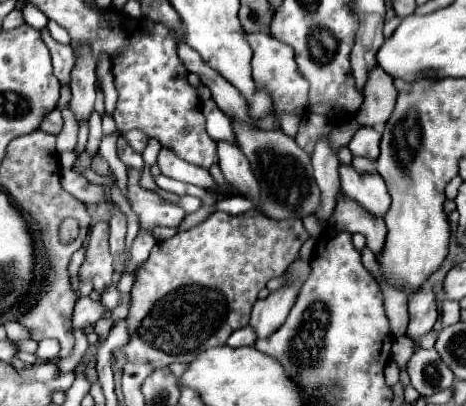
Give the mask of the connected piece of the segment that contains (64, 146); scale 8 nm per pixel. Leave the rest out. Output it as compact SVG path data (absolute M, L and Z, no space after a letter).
M66 106L62 111L62 117L65 118L65 130L57 136L57 152L71 152L77 144L77 124L75 124L75 117L69 106Z

